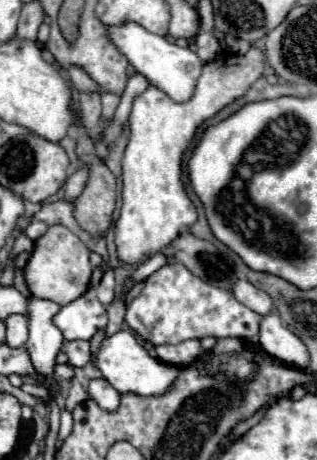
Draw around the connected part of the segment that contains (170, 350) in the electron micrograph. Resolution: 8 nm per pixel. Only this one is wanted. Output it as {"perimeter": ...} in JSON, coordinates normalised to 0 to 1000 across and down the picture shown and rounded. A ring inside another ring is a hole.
{"perimeter":[[[584,739],[571,748],[521,748],[521,752],[489,752],[502,783],[527,787],[527,791],[552,791],[552,796],[596,796],[609,791],[640,757],[628,739]]]}

